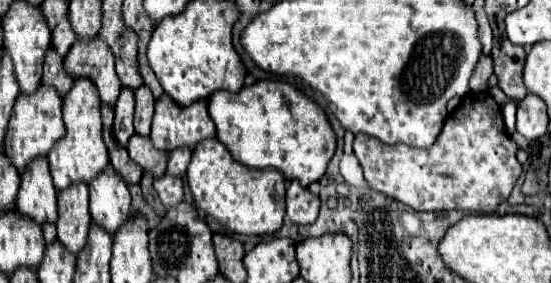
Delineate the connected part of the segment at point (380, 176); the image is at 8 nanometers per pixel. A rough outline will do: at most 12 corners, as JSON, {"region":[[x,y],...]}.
{"region":[[489,92],[431,148],[357,134],[367,184],[413,210],[493,214],[523,172]]}

